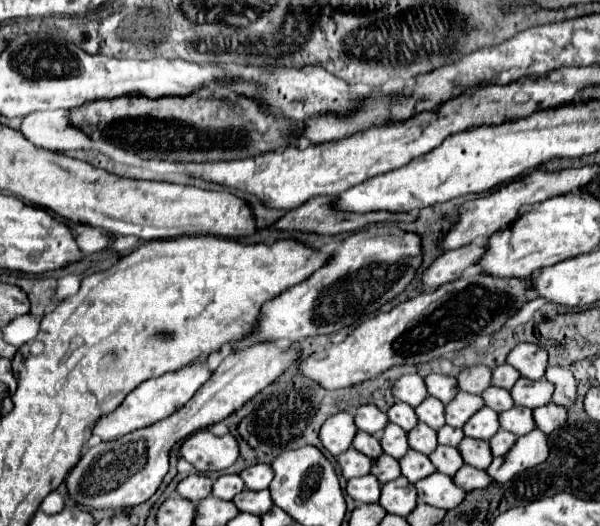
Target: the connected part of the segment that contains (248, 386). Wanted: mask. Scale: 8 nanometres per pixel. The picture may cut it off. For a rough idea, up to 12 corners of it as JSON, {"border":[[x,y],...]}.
{"border":[[274,340],[230,350],[194,398],[90,448],[66,478],[90,508],[146,502],[170,452],[300,360]]}

